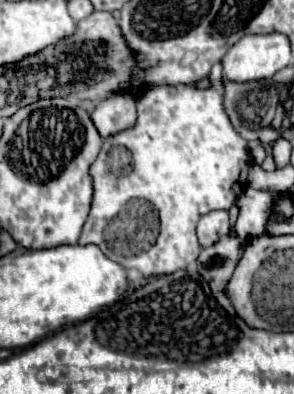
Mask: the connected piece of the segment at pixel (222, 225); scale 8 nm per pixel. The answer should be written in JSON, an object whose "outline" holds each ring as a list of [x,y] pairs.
{"outline":[[[211,211],[203,215],[197,223],[197,239],[201,247],[213,245],[223,235],[229,233],[229,213],[227,211]]]}

